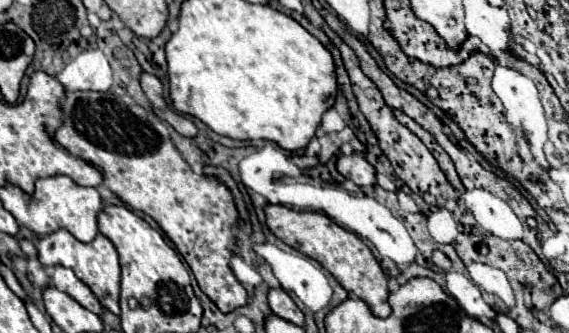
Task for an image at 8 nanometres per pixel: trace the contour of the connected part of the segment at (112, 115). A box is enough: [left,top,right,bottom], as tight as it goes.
[54,91,248,313]

